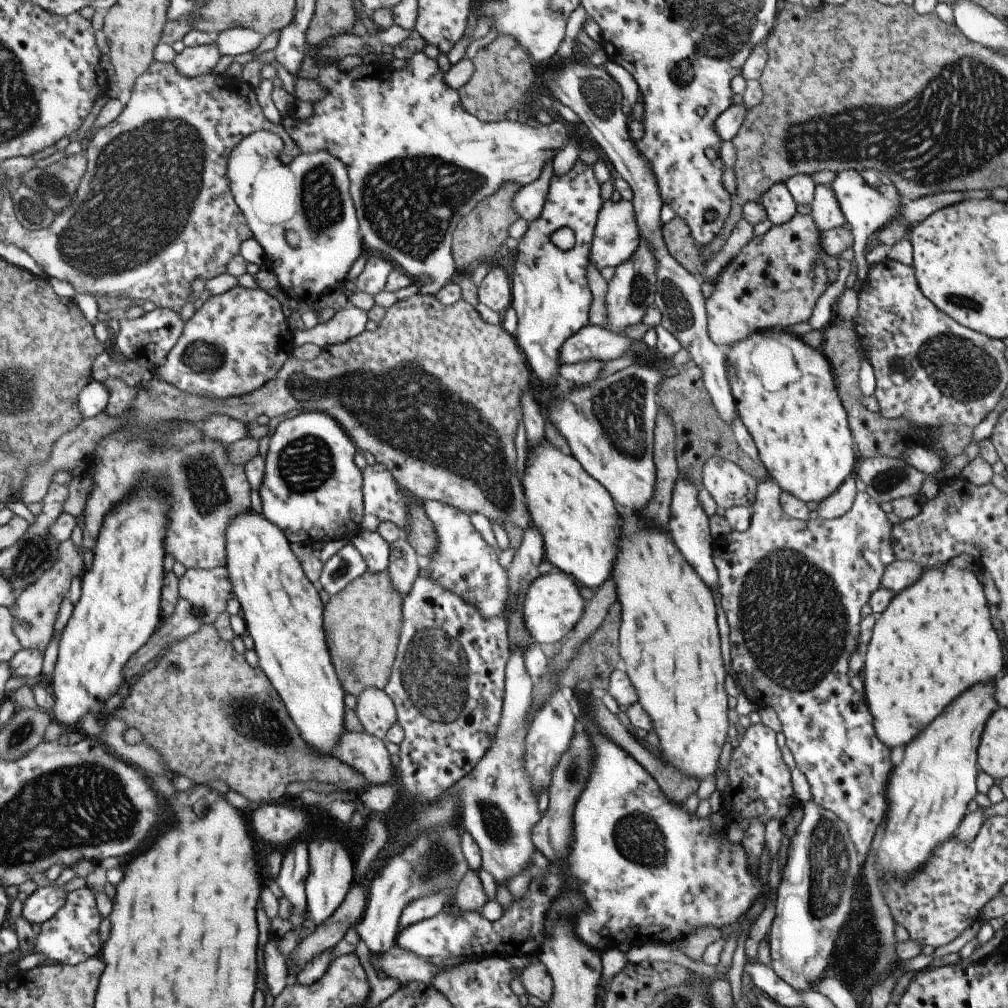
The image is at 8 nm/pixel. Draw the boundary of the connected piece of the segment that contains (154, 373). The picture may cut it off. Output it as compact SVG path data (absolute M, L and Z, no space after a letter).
M237 285L219 296L208 296L199 310L183 324L181 336L163 362L151 369L151 378L163 380L181 392L205 398L231 398L249 394L274 378L283 362L292 355L294 340L286 317L275 298L257 288Z

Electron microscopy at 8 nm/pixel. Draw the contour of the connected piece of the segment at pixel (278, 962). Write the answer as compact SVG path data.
M269 936L263 945L265 948L263 954L264 979L268 993L273 997L277 996L285 984L289 982L286 973L286 958L277 951L276 944L277 938Z

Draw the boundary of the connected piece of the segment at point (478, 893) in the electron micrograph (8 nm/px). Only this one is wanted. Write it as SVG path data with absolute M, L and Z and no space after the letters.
M467 871L459 884L455 887L453 902L455 906L463 912L477 912L481 914L481 909L487 901L487 896L481 887L479 877L473 871Z

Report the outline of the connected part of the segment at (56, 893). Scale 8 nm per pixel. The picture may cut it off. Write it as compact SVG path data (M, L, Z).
M53 883L45 888L37 887L22 903L21 916L29 924L43 924L55 914L60 906L63 906L65 894L63 885L56 886Z

